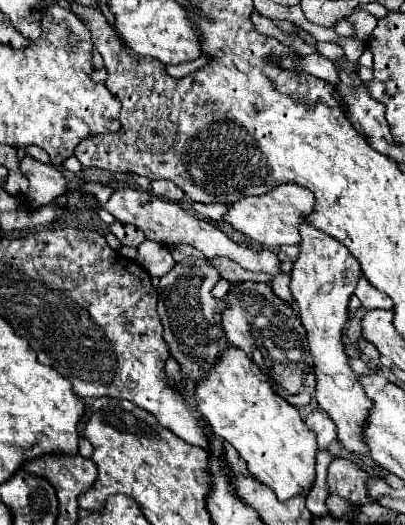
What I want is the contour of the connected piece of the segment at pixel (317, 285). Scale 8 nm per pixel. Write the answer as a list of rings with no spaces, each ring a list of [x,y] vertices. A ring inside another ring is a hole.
[[[308,223],[300,225],[300,257],[294,261],[290,291],[296,299],[296,311],[306,329],[310,353],[314,359],[316,373],[316,401],[322,411],[326,411],[338,427],[338,441],[350,453],[358,455],[364,465],[374,467],[374,475],[384,477],[382,471],[376,471],[376,463],[370,457],[370,449],[364,443],[364,427],[372,409],[370,397],[366,397],[362,385],[358,383],[358,375],[350,367],[350,359],[344,353],[342,333],[344,323],[348,319],[348,301],[356,289],[356,283],[362,275],[360,263],[350,255],[340,241],[332,239],[324,231],[314,229]]]

